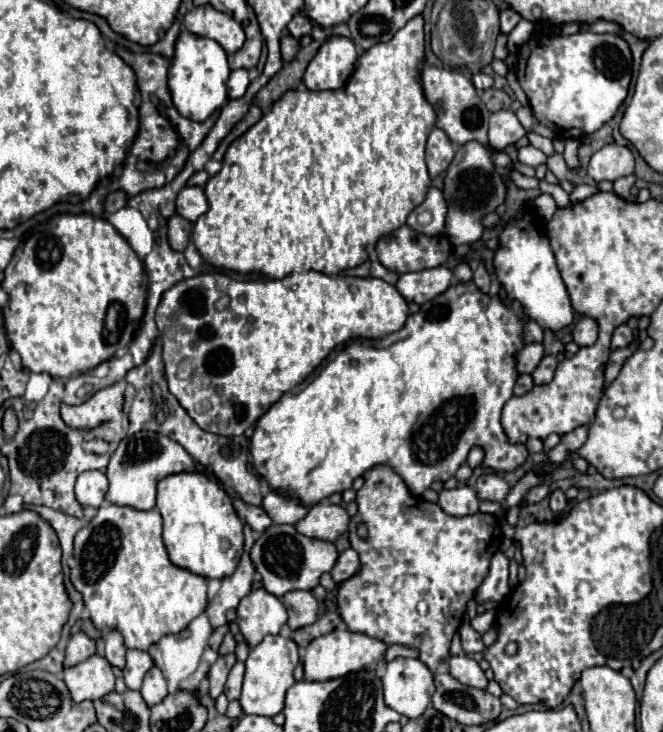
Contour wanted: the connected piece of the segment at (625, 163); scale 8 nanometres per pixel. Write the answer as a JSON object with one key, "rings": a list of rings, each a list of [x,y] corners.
{"rings":[[[618,143],[604,145],[600,151],[596,151],[588,165],[588,175],[598,181],[616,181],[620,177],[626,177],[634,173],[634,155],[628,147],[622,147]]]}

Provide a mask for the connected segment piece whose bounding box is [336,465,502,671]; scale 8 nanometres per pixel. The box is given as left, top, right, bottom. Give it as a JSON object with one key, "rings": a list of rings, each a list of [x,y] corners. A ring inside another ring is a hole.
{"rings":[[[376,465],[362,477],[364,485],[356,493],[358,513],[350,519],[350,545],[360,557],[360,569],[356,575],[338,585],[338,613],[350,631],[370,635],[386,645],[400,643],[414,647],[420,653],[418,659],[430,671],[438,671],[450,657],[450,643],[462,625],[468,601],[476,595],[476,589],[486,579],[490,559],[500,549],[500,523],[494,515],[480,511],[464,517],[444,513],[436,503],[412,495],[404,479],[388,465]],[[360,521],[368,525],[366,539],[358,537],[356,533],[356,525]]]}

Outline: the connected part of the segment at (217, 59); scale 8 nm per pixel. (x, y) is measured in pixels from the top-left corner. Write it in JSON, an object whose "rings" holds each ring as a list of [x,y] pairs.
{"rings":[[[180,29],[174,45],[174,57],[168,69],[168,89],[172,95],[172,103],[176,105],[182,117],[192,121],[204,121],[216,109],[220,109],[228,101],[228,75],[228,55],[222,45],[218,45],[214,39],[198,37],[186,29]]]}

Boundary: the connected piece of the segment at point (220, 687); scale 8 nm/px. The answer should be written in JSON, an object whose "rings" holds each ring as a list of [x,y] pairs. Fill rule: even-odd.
{"rings":[[[228,653],[228,655],[220,655],[216,659],[216,663],[210,667],[210,673],[208,673],[208,677],[210,677],[210,695],[214,699],[224,691],[226,677],[228,677],[234,663],[236,663],[236,655]]]}

